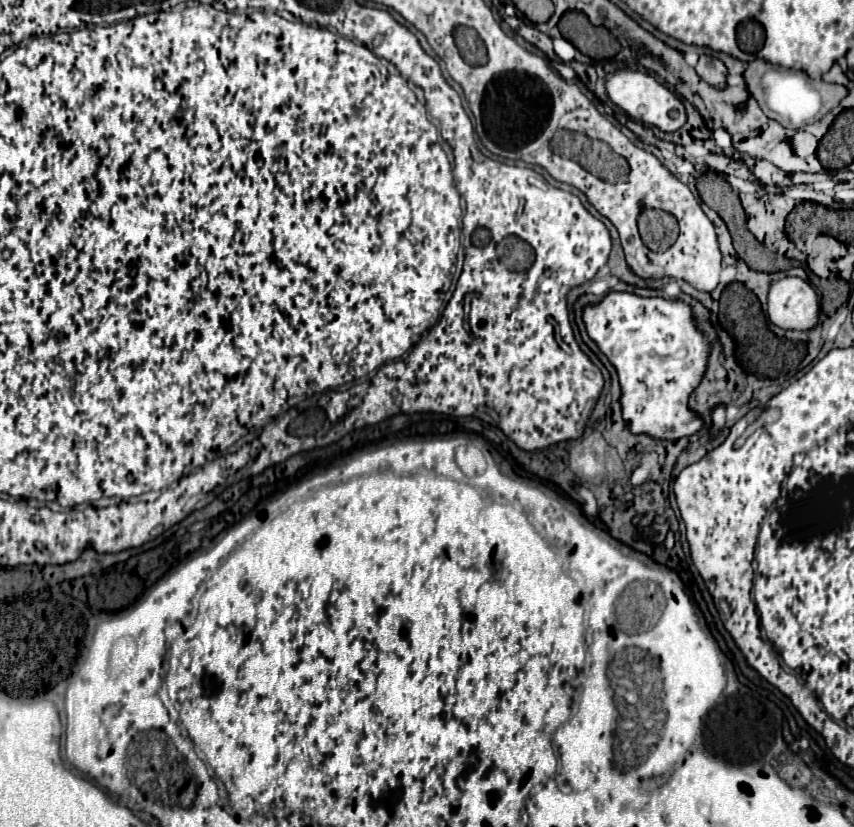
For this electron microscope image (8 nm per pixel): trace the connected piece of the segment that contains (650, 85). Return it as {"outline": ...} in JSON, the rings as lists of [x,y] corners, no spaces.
{"outline":[[[620,68],[620,70],[606,74],[606,94],[630,118],[642,120],[644,124],[650,124],[650,126],[658,126],[664,132],[674,132],[674,130],[682,128],[686,122],[686,110],[684,110],[682,100],[646,72]]]}

